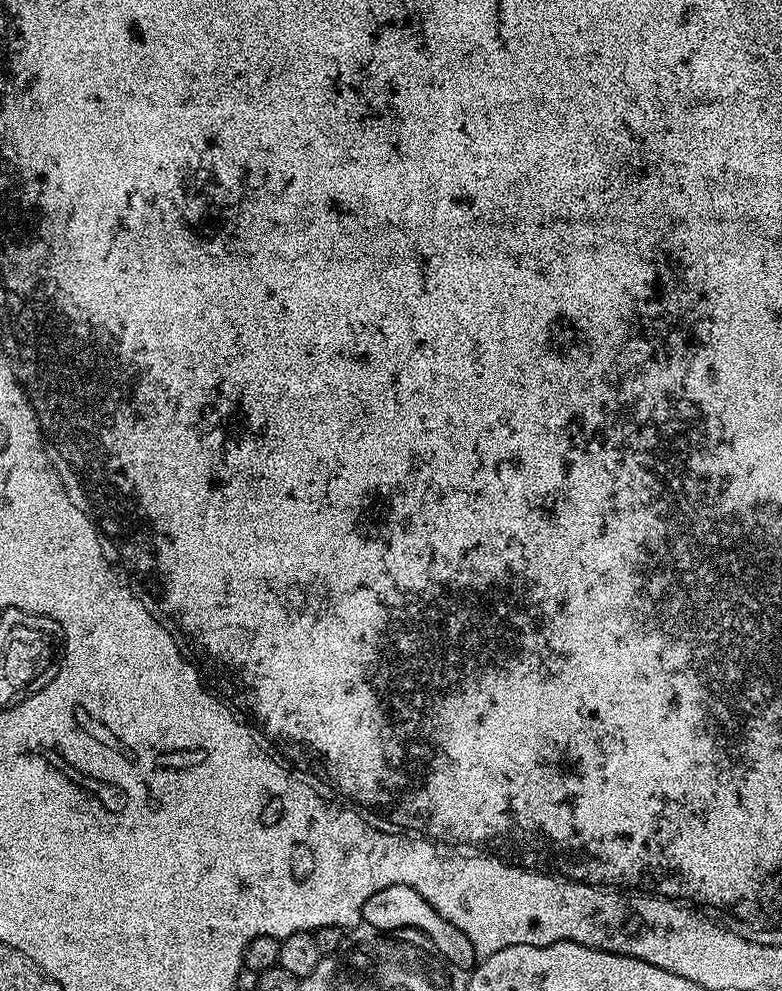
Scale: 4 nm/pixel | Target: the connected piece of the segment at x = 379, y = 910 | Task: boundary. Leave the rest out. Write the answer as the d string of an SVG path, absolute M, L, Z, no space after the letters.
M398 886L386 887L378 893L371 895L363 903L361 912L363 923L374 926L385 934L394 934L404 928L420 930L428 939L432 940L431 947L436 954L447 961L449 967L457 968L466 973L471 973L478 963L478 957L474 946L470 943L464 931L459 930L453 923L446 922L444 918L417 891L412 887Z

